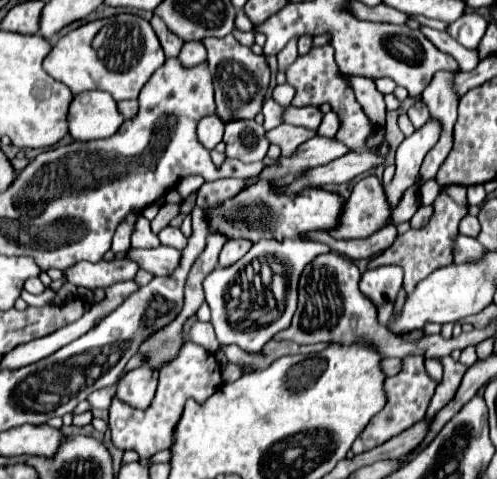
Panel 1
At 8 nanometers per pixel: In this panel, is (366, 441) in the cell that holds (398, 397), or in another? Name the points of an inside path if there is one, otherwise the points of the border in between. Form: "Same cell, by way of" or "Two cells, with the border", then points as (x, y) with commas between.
Same cell, by way of (379, 421)

